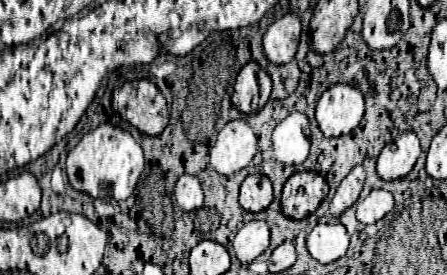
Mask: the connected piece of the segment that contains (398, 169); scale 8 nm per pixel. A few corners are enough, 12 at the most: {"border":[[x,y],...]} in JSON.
{"border":[[405,132],[377,158],[383,180],[403,178],[413,170],[419,138]]}

